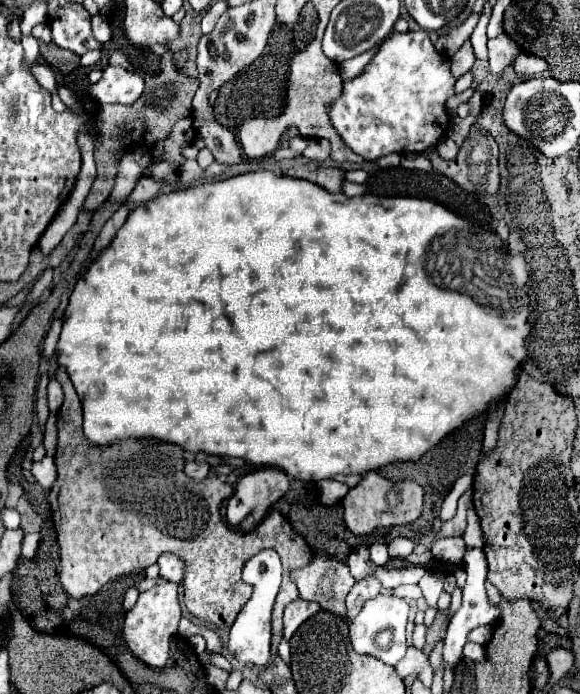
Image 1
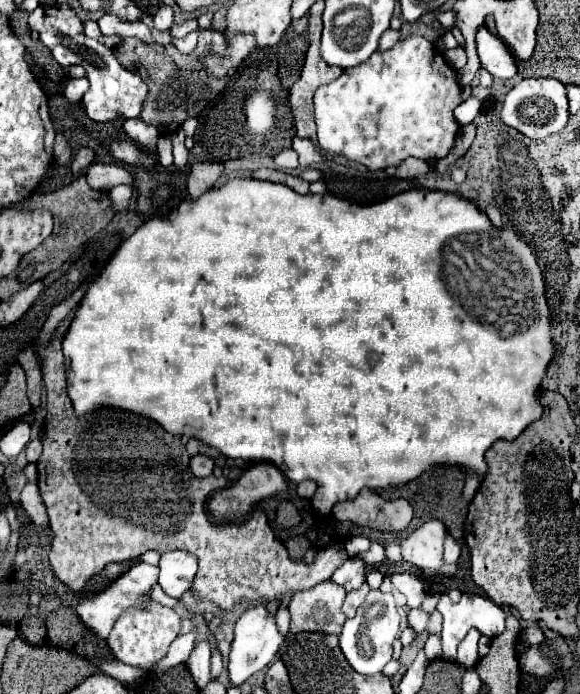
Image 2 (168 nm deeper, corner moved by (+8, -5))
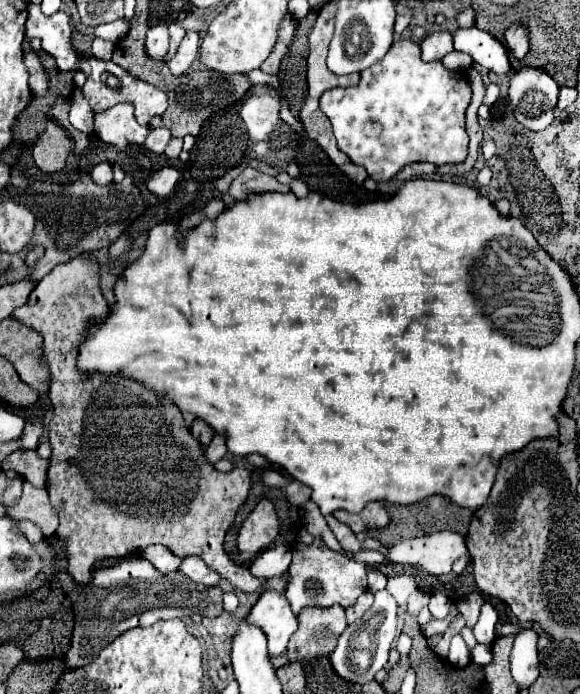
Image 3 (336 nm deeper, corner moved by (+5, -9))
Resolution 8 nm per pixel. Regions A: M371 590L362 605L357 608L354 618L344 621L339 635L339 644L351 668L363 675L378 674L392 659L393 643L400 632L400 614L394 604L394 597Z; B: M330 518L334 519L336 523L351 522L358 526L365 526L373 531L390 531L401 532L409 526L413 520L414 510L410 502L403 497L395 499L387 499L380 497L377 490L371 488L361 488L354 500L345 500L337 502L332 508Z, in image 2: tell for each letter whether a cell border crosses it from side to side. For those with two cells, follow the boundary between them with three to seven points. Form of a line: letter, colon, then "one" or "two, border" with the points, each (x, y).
A: one
B: one

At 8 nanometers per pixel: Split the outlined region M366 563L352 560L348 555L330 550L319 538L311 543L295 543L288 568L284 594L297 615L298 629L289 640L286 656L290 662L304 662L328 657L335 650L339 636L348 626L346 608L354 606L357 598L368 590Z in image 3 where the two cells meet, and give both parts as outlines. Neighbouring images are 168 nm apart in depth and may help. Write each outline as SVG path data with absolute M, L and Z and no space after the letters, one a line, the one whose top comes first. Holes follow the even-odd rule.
M314 538L311 543L298 542L292 546L292 561L288 568L289 578L284 594L295 615L305 607L329 609L338 605L344 609L350 608L368 590L368 569L363 561L352 560L348 555L330 550L319 538Z
M334 605L329 609L319 607L305 607L297 615L298 629L289 640L286 656L290 662L304 662L314 658L328 657L335 650L339 641L339 636L348 626L346 622L346 609L342 606Z

